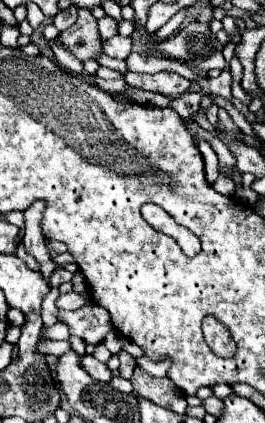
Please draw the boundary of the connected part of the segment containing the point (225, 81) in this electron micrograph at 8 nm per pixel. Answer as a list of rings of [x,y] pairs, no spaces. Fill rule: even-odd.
[[[224,67],[220,77],[216,79],[210,79],[210,77],[194,77],[194,81],[198,81],[200,89],[204,95],[218,95],[226,101],[232,101],[232,91],[230,91],[230,85],[232,85],[232,73],[230,73],[230,67]]]

